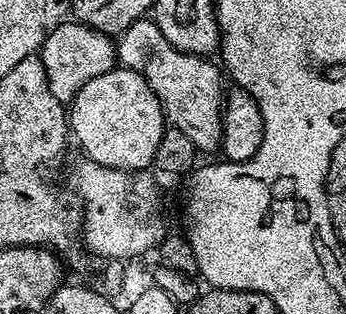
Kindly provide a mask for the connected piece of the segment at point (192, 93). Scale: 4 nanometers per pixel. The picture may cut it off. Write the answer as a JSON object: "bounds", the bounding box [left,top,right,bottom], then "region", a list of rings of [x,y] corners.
{"bounds":[115,19,222,155],"region":[[[151,19],[133,21],[131,27],[127,27],[116,38],[115,44],[118,62],[124,68],[143,75],[143,79],[147,79],[151,91],[155,91],[155,95],[161,104],[161,110],[165,113],[166,122],[172,128],[183,131],[183,135],[187,135],[187,139],[191,139],[191,143],[195,143],[198,154],[205,155],[205,153],[213,152],[216,154],[221,147],[222,70],[218,66],[217,70],[209,57],[196,57],[193,53],[179,51],[179,47],[171,47],[171,43],[167,43],[167,39],[163,36],[163,31],[159,31],[159,27]]]}

